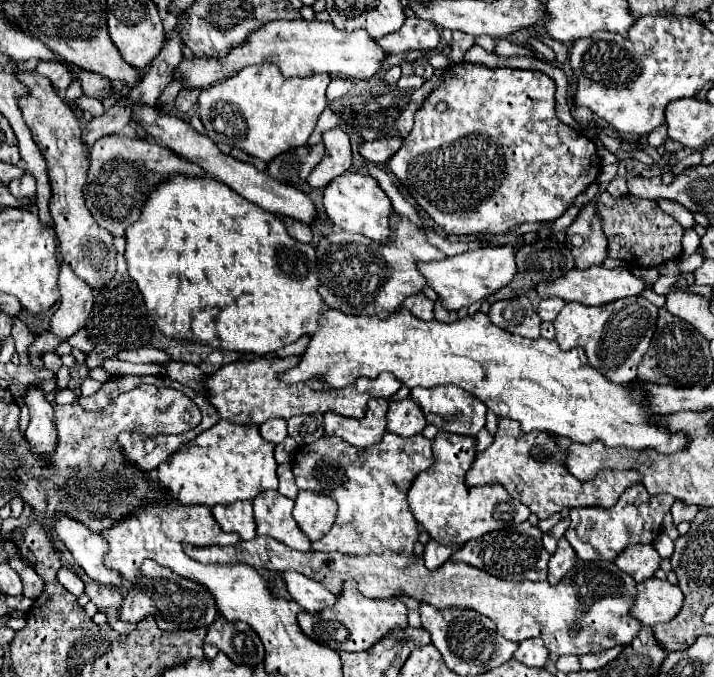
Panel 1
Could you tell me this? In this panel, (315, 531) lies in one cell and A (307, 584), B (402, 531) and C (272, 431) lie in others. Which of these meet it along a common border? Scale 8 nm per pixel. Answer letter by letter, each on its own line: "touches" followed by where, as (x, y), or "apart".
A: apart
B: touches (324, 494)
C: apart

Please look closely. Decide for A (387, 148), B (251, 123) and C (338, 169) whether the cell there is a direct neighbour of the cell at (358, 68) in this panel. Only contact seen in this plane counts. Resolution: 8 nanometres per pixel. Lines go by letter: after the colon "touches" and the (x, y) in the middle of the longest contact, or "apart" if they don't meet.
A: apart
B: touches (277, 69)
C: apart

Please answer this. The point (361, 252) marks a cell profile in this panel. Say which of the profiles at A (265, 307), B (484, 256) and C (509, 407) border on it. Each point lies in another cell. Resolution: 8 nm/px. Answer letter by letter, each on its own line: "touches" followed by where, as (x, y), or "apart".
A: touches (318, 279)
B: touches (426, 261)
C: touches (363, 315)

